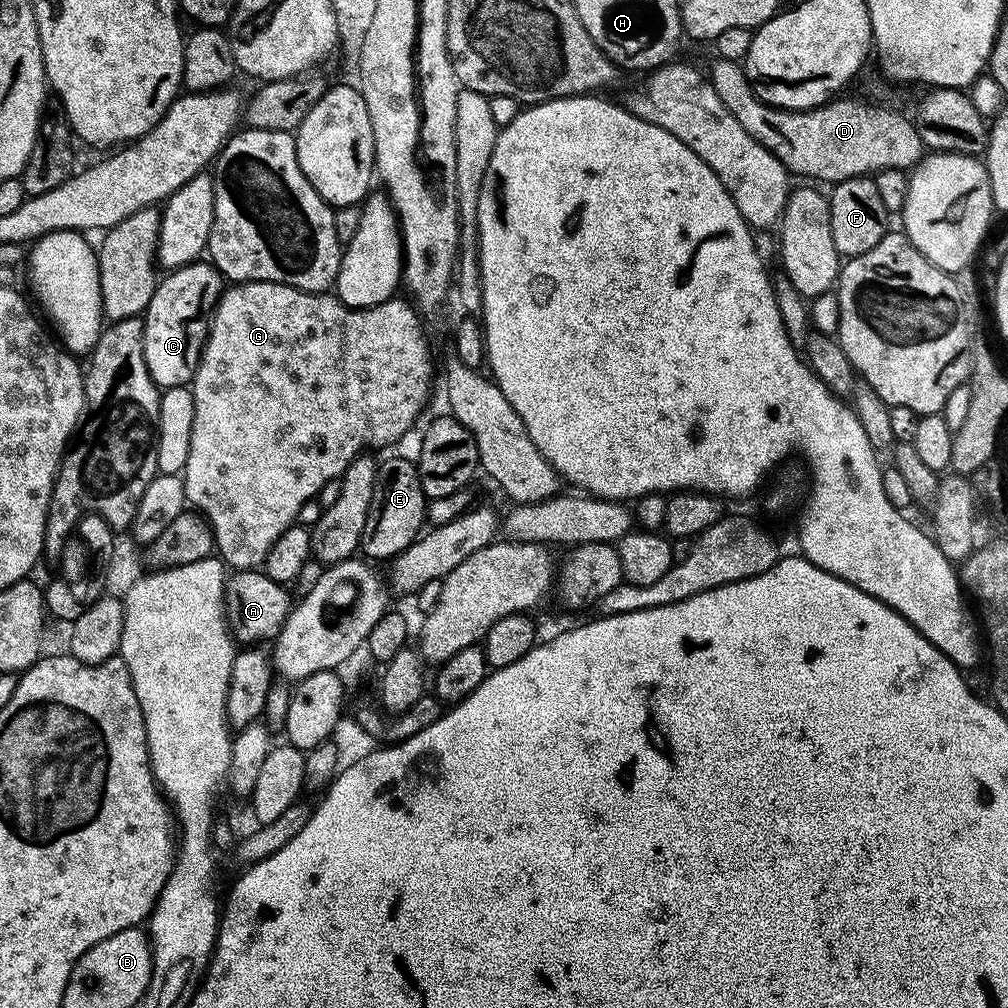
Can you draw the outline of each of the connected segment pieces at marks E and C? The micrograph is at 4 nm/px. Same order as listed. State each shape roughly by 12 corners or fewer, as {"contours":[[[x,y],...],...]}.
{"contours":[[[415,463],[376,469],[360,552],[391,561],[426,524]],[[208,262],[169,271],[142,313],[146,370],[191,385],[210,301]]]}

